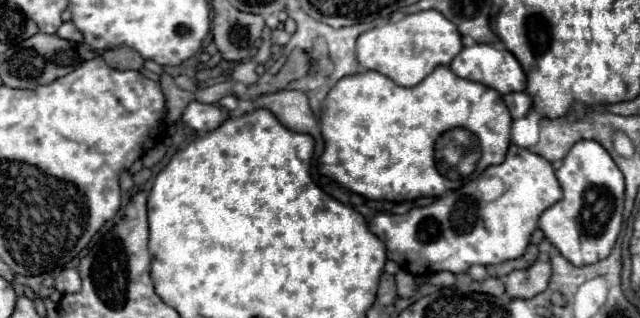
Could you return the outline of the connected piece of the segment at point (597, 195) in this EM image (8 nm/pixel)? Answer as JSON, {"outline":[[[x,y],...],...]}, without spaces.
{"outline":[[[580,140],[562,160],[556,178],[564,198],[540,216],[540,230],[574,266],[586,266],[606,258],[620,234],[624,210],[624,176],[612,156],[598,142]]]}

